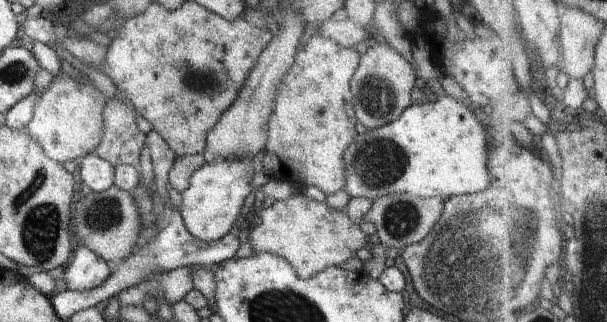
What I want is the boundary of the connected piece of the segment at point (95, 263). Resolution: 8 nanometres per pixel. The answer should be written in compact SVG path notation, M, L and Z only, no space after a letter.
M74 243L73 255L66 266L64 280L69 290L90 290L101 285L111 274L107 262L85 248Z

